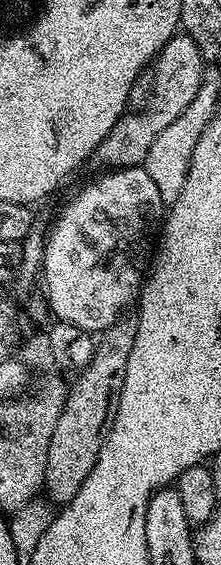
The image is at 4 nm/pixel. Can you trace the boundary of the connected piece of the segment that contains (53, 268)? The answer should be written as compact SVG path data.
M142 165L99 174L103 175L89 180L60 209L51 232L45 235L41 268L50 314L58 322L92 333L108 331L126 312L123 310L136 302L153 240L165 218L161 193Z

